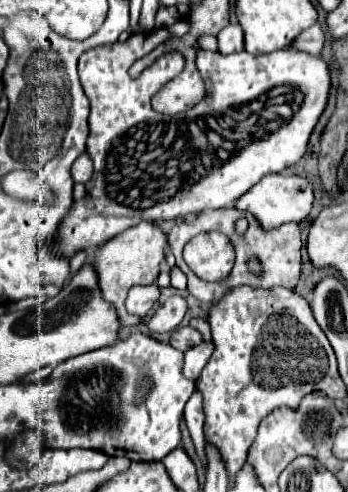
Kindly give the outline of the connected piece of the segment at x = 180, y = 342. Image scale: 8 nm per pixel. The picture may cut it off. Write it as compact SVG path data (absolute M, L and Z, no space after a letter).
M183 326L183 328L177 328L173 334L171 334L171 346L181 350L181 352L187 352L189 348L197 346L203 342L203 336L193 328L193 326Z

